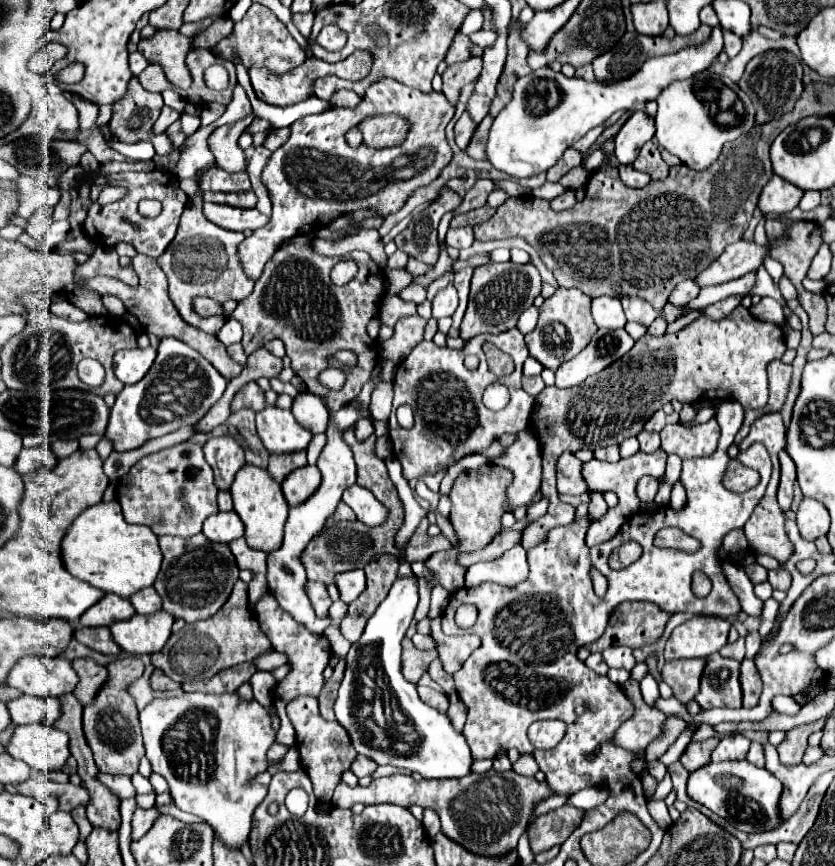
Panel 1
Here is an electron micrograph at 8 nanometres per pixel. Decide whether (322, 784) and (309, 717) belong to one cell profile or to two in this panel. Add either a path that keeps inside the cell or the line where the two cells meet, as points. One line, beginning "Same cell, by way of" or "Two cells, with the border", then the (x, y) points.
Same cell, by way of (315, 750)

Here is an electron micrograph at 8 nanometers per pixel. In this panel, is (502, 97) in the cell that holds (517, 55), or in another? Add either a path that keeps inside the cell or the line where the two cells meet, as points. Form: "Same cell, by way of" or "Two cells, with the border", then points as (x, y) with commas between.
Same cell, by way of (507, 76)

